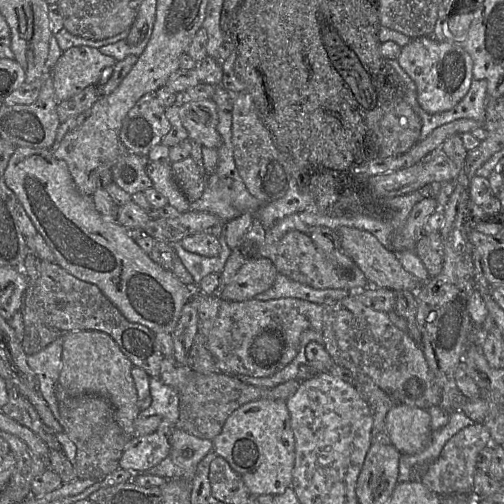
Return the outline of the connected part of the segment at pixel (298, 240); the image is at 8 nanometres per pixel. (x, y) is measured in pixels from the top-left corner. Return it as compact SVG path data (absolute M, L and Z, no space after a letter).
M297 230L287 232L278 242L273 262L277 273L315 289L342 289L357 292L369 286L360 268L345 253L325 256L320 253L309 235Z

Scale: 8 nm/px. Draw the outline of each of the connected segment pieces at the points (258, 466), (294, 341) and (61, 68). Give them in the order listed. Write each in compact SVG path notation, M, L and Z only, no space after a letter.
M261 399L240 406L225 421L221 432L212 440L214 452L224 458L241 477L251 495L278 495L292 487L294 467L294 437L290 427L290 415L283 400Z
M197 290L190 301L198 312L198 333L203 335L203 341L215 361L217 370L239 378L265 378L284 369L298 354L301 334L307 329L322 331L325 320L323 305L297 298L228 301L218 294L205 295Z
M88 46L71 47L64 51L52 70L57 100L65 101L101 78L108 77L116 60Z

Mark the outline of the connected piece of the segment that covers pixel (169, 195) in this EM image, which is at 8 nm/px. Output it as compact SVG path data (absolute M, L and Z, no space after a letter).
M148 161L146 173L152 181L152 187L167 199L170 206L180 214L189 210L190 202L177 186L169 161Z

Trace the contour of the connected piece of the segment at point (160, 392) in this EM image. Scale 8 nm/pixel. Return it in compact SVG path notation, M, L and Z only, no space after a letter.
M150 377L151 405L140 411L142 417L159 415L176 425L179 420L179 395L177 391L164 384L160 378Z

